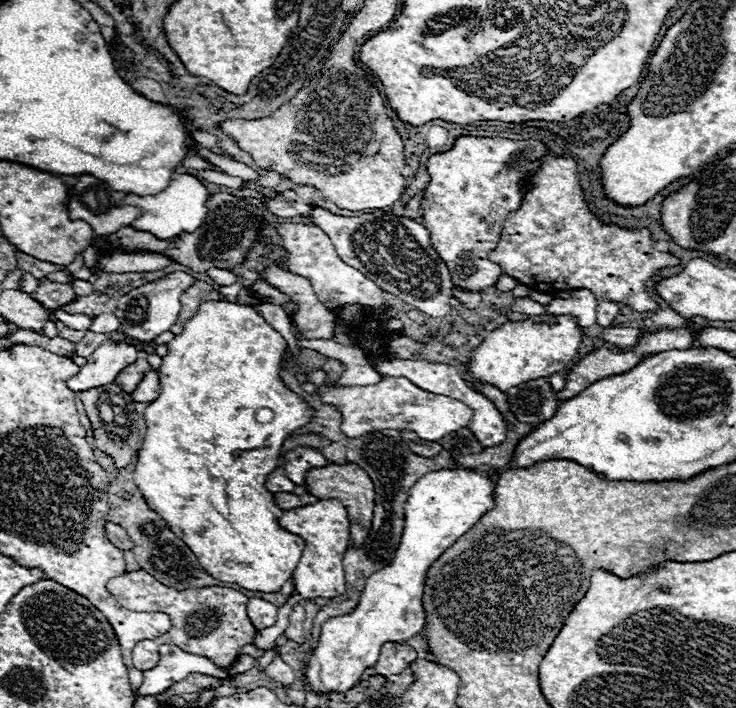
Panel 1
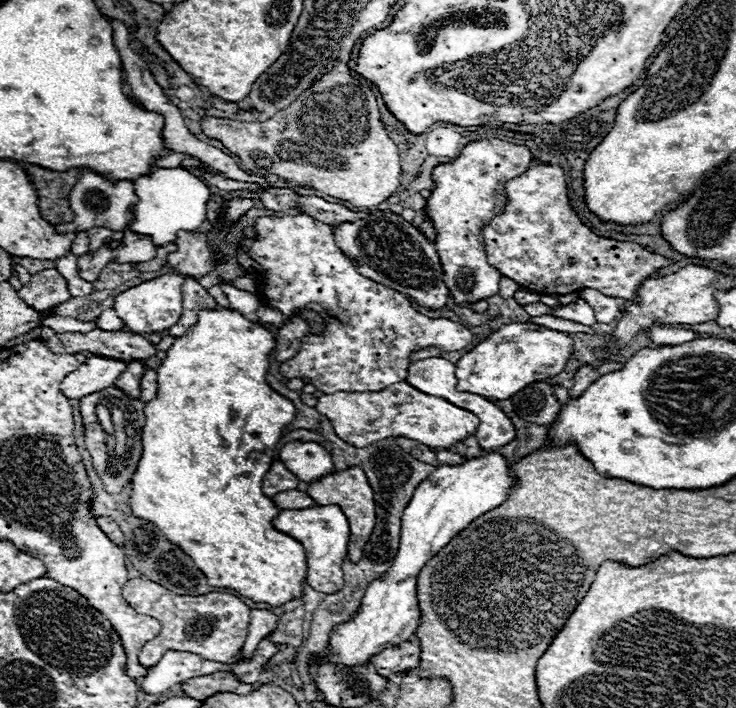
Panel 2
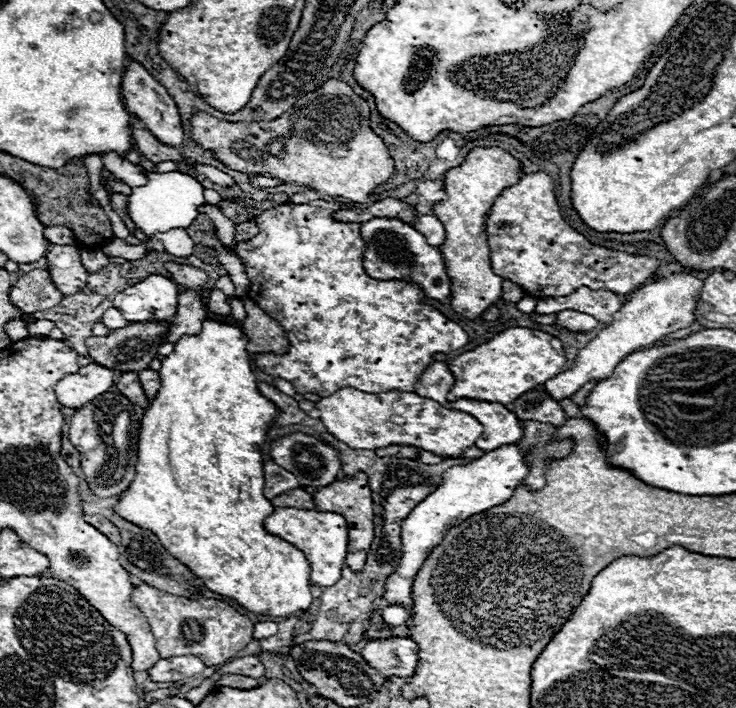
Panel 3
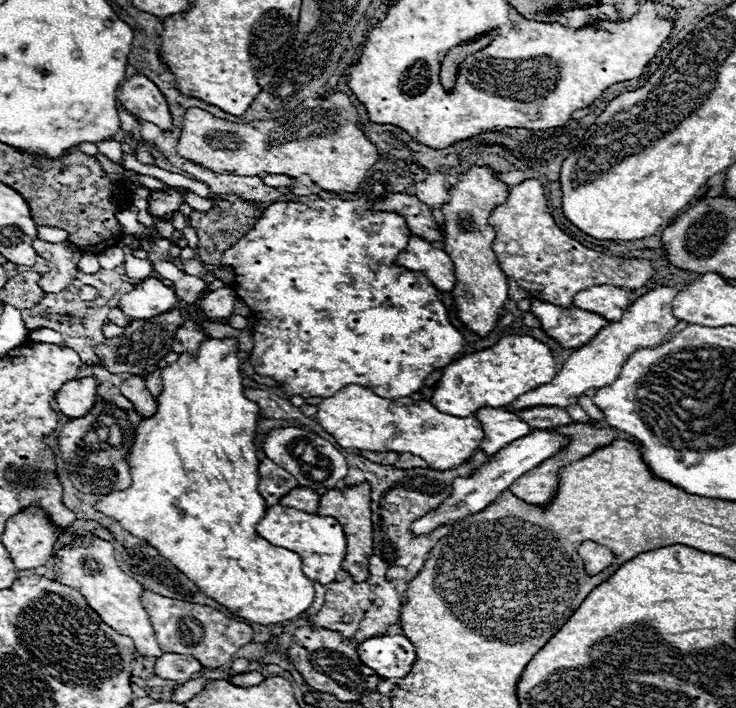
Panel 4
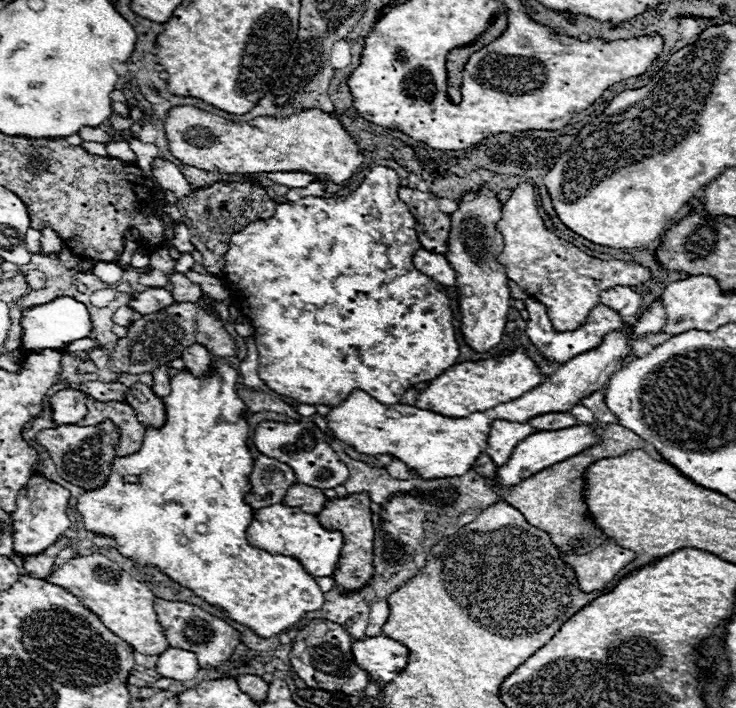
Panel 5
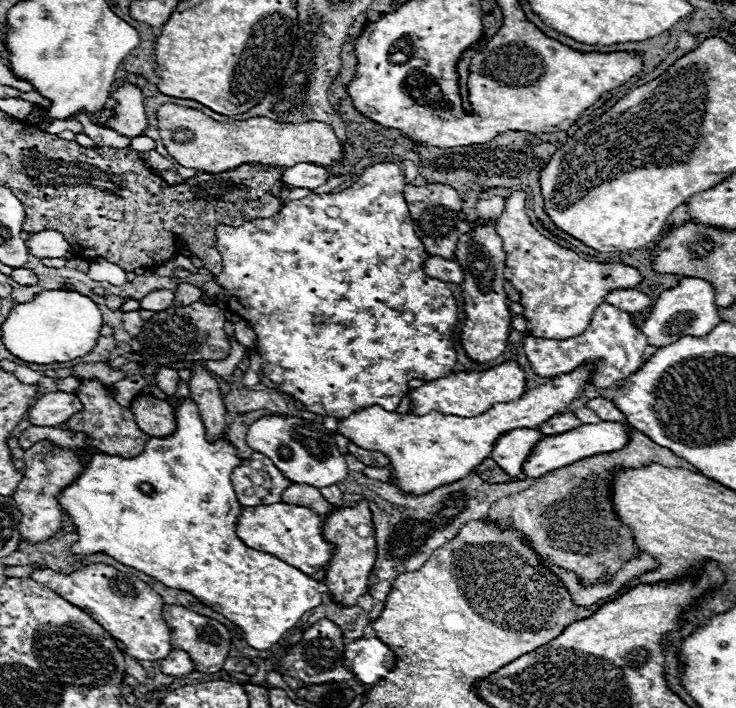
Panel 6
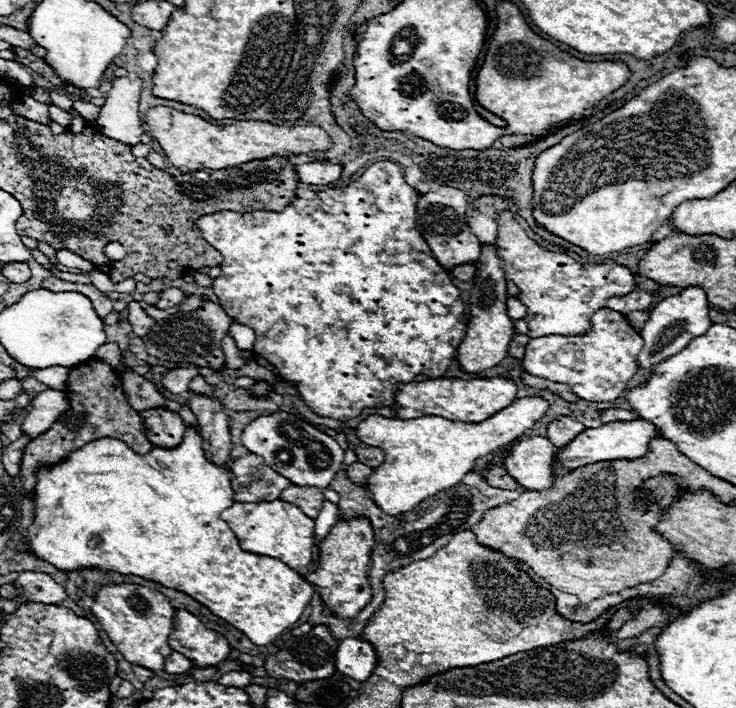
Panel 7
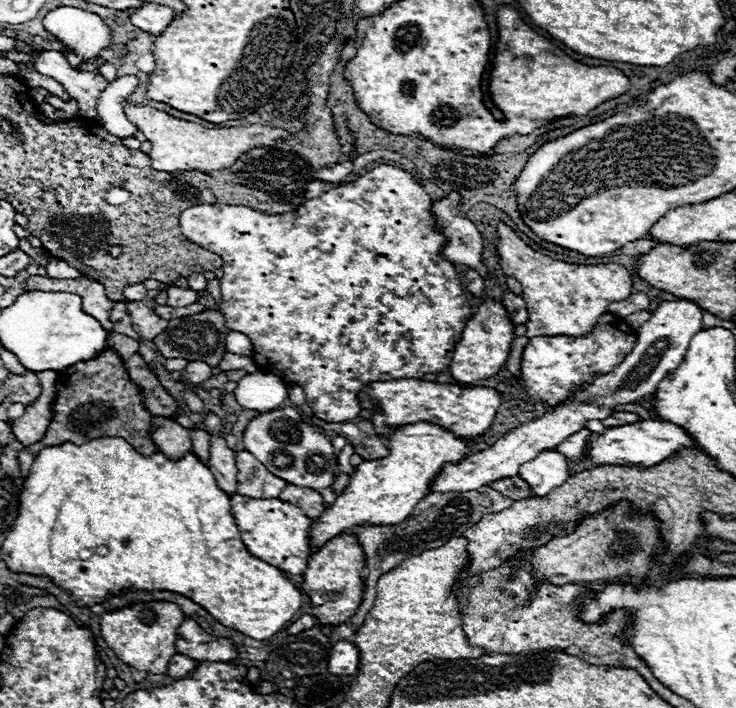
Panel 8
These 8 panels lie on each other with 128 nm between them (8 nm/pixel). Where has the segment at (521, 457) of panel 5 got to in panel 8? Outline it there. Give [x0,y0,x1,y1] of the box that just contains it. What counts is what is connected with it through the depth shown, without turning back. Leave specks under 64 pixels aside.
[586,420,692,466]

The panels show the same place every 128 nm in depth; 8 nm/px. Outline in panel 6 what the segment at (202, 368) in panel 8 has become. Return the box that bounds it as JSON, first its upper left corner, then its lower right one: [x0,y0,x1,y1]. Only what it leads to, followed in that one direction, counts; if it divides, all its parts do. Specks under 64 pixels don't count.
[156,366,180,396]

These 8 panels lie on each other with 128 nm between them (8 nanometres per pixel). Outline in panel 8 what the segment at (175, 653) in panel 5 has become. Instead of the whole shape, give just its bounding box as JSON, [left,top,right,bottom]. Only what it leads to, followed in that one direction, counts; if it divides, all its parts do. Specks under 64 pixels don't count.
[168,654,196,678]

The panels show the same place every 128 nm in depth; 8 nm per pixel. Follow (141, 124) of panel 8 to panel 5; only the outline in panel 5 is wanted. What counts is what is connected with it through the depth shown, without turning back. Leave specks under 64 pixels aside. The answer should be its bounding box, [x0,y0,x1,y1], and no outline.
[166,106,364,184]

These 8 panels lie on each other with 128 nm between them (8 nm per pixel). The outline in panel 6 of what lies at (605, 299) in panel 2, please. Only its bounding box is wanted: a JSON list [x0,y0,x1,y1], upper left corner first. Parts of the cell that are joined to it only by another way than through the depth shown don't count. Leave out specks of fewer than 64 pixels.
[606,288,650,314]

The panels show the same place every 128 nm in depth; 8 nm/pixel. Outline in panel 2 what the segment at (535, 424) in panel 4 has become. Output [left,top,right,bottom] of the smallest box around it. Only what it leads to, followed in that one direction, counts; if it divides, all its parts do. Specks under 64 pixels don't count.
[510,380,562,426]

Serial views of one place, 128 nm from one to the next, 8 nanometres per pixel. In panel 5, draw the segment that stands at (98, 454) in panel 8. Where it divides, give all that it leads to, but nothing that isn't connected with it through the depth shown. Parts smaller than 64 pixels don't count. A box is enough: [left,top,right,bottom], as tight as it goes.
[76,364,324,638]

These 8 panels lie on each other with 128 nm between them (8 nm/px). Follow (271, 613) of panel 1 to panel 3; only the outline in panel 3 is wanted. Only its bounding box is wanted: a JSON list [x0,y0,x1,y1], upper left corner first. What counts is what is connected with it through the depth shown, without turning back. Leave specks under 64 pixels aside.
[252,622,278,640]

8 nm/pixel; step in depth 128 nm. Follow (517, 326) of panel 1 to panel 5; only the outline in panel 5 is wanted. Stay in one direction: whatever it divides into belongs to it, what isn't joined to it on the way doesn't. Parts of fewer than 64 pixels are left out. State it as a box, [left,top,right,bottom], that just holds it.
[416,348,544,418]

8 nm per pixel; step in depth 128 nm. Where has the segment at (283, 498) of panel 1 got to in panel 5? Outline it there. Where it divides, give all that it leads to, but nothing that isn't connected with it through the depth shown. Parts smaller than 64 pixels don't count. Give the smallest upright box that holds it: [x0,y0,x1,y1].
[282,484,326,514]

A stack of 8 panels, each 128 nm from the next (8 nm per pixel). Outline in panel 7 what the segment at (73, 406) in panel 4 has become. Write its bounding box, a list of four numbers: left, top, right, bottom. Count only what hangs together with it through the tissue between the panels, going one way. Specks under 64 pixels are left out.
[22,388,70,438]

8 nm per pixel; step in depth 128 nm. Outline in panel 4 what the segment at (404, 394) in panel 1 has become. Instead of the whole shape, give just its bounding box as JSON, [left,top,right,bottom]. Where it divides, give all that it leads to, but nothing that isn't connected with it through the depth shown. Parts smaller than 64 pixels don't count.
[318,384,482,470]

